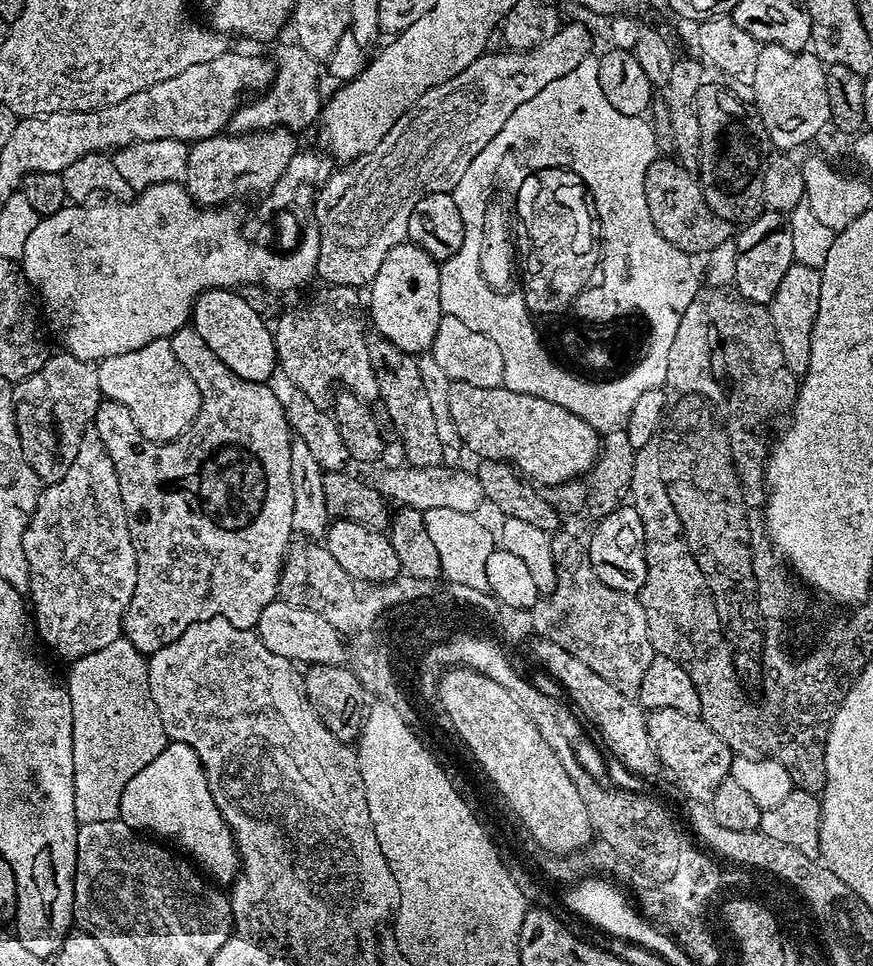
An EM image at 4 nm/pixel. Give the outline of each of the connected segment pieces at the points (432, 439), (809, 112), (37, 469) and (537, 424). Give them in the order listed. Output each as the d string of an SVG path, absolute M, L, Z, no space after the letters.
M379 334L368 336L368 353L378 378L380 391L379 403L386 406L386 414L390 414L390 422L394 422L399 447L404 447L404 456L413 468L435 468L446 455L444 443L438 438L438 426L434 426L434 410L430 407L430 397L426 394L426 386L422 386L422 372L419 359L411 352L398 350L392 342Z
M765 44L758 54L756 69L750 74L752 84L752 100L755 115L764 127L767 143L776 150L796 150L803 144L808 144L820 131L829 127L832 115L830 114L830 98L826 98L825 65L811 50L791 52L777 44Z
M66 351L59 355L52 354L37 373L16 382L12 389L20 444L24 447L25 458L32 463L34 474L41 478L47 477L48 467L52 464L52 434L70 440L72 444L81 444L102 403L97 365Z
M454 380L450 386L450 418L454 418L454 430L458 430L461 445L468 447L474 457L502 460L540 486L587 477L602 447L601 433L581 416L546 402L546 398L518 394L503 386L470 386L470 382Z

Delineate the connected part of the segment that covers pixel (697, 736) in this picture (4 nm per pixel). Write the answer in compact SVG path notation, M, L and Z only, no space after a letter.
M658 710L657 712L649 711L647 718L650 742L656 752L659 767L665 768L676 779L677 786L689 796L689 801L711 802L718 786L722 786L722 782L729 779L734 759L732 749L726 742L722 742L722 738L714 734L714 730L710 730L710 726L706 726L699 716L678 714L678 710Z

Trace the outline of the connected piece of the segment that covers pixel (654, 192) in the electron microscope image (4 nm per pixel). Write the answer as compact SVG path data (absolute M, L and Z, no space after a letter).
M657 158L646 170L644 189L646 204L650 206L650 218L658 234L662 234L662 238L666 238L666 242L670 242L678 250L689 254L697 254L696 252L707 254L710 250L714 250L714 246L733 239L734 225L729 220L719 220L713 214L704 192L696 189L693 184L690 168L679 159L676 160Z

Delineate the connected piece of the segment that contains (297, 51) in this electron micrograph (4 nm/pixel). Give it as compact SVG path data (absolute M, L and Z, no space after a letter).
M295 42L284 44L274 54L275 76L270 87L253 104L245 103L233 114L230 128L233 133L247 134L269 128L301 130L317 123L322 111L318 61Z

